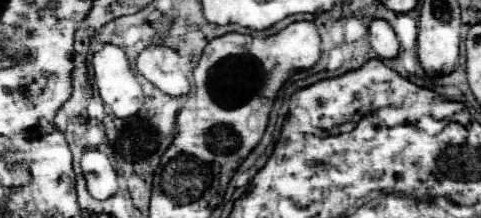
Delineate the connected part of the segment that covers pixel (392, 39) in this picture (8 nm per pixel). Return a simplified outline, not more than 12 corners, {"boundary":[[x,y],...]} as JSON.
{"boundary":[[386,21],[368,27],[370,45],[380,59],[394,59],[398,37]]}

